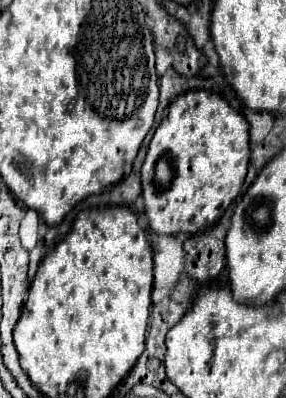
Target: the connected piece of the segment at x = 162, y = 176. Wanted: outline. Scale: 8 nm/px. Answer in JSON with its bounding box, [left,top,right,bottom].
[141,90,249,234]

